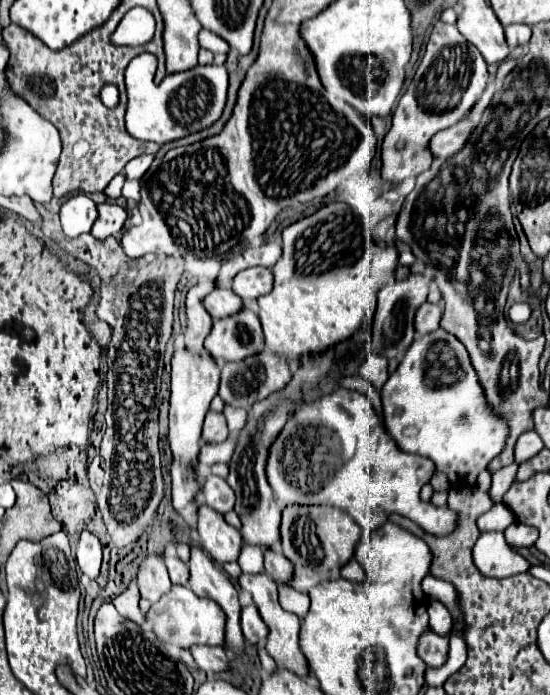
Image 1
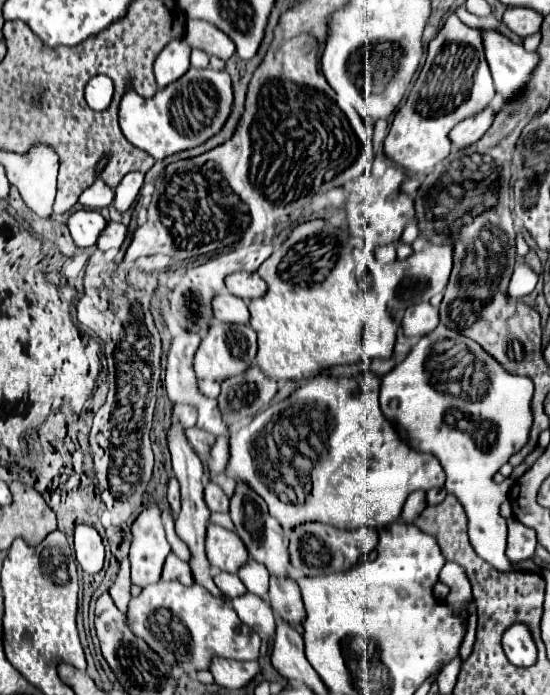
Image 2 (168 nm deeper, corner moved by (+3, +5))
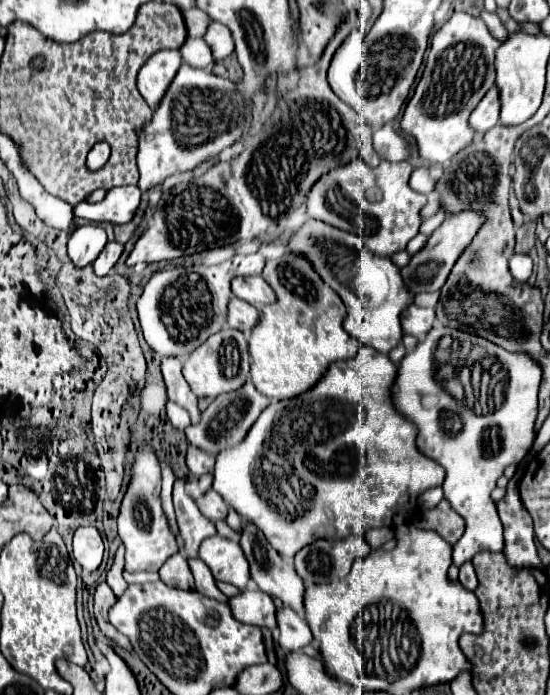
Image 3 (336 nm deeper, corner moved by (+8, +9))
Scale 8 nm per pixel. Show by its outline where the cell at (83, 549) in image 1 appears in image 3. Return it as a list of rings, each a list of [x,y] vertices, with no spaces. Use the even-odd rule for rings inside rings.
[[[79,527],[73,535],[73,555],[85,571],[95,571],[103,559],[103,539],[95,527]]]

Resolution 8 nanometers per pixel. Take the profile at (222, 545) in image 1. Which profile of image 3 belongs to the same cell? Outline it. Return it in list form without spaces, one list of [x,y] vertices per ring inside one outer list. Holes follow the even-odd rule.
[[[213,535],[201,543],[199,557],[207,563],[215,581],[233,583],[245,589],[249,581],[249,563],[245,563],[245,555],[241,547],[237,547],[237,541]]]

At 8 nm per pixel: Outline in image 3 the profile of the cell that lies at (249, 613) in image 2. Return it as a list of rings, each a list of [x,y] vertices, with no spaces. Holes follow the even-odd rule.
[[[245,589],[229,597],[229,607],[231,607],[233,617],[241,623],[249,623],[255,627],[267,627],[267,629],[277,627],[275,605],[271,597],[263,591]]]

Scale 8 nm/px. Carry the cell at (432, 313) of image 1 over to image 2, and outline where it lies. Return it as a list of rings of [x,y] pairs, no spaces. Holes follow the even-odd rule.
[[[430,303],[408,307],[402,319],[402,331],[406,337],[422,337],[438,325],[438,309]]]

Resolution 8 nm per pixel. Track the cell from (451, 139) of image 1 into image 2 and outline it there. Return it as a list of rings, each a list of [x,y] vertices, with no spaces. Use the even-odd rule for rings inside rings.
[[[486,107],[484,111],[480,111],[478,115],[474,117],[468,117],[464,119],[462,123],[458,123],[452,131],[450,131],[450,141],[454,147],[458,149],[464,149],[464,147],[470,147],[472,143],[476,143],[478,139],[482,139],[482,135],[490,129],[492,121],[494,121],[494,107]]]

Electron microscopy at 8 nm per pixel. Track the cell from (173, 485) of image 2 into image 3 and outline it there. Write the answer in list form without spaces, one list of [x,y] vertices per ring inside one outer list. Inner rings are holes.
[[[177,479],[173,485],[173,506],[183,541],[185,541],[185,551],[189,557],[195,557],[199,551],[199,545],[205,537],[215,535],[215,525],[213,521],[205,519],[195,501],[185,493],[185,481]]]

